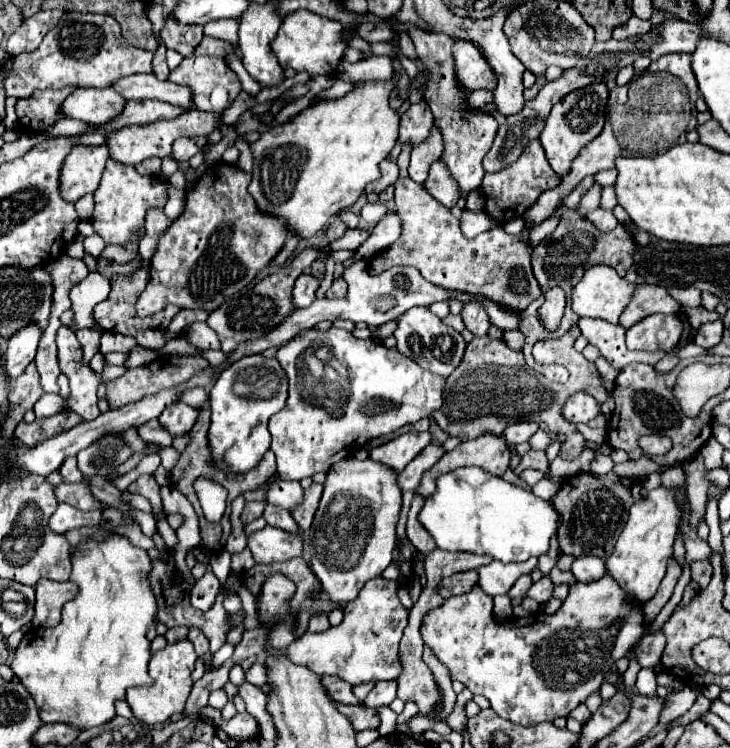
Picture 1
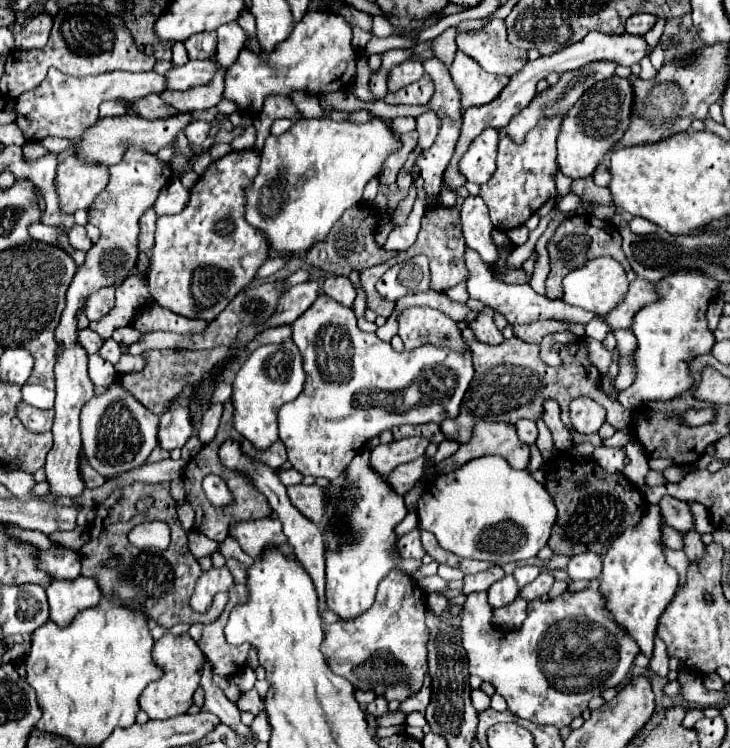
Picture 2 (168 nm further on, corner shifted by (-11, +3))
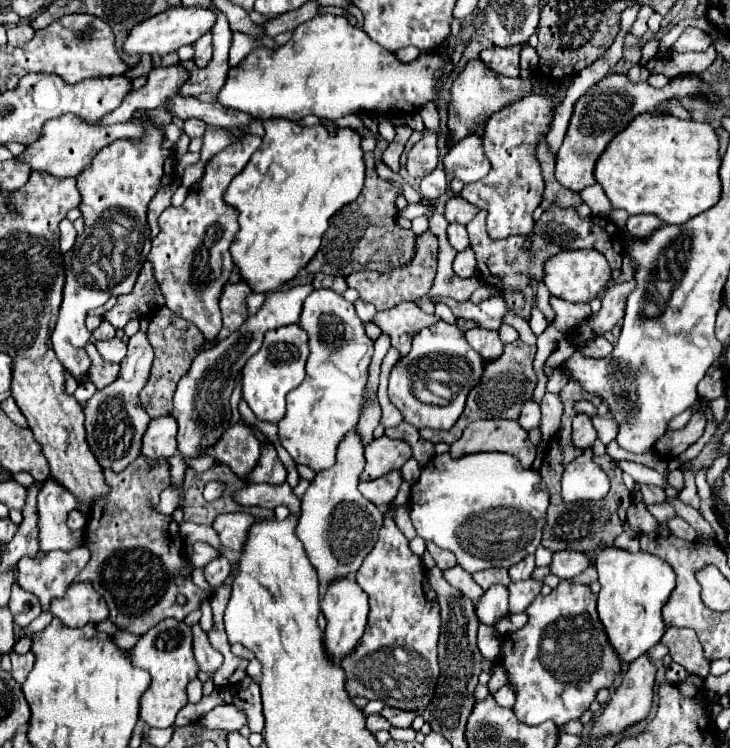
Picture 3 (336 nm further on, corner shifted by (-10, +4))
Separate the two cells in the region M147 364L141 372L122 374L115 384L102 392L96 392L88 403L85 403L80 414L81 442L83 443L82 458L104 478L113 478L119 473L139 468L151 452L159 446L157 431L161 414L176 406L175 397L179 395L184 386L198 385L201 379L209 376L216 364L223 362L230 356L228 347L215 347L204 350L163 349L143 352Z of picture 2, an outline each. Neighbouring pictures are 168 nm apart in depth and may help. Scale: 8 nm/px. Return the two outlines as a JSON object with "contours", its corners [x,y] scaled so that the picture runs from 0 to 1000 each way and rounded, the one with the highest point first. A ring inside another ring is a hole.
{"contours":[[[[295,464],[279,468],[223,467],[196,471],[201,487],[193,497],[163,501],[163,512],[192,540],[211,553],[223,553],[241,543],[240,531],[252,516],[271,515],[275,507],[286,503],[296,487],[315,476],[312,464]]],[[[160,508],[140,524],[132,524],[111,549],[112,612],[142,639],[190,626],[218,596],[219,557],[192,540]]]]}

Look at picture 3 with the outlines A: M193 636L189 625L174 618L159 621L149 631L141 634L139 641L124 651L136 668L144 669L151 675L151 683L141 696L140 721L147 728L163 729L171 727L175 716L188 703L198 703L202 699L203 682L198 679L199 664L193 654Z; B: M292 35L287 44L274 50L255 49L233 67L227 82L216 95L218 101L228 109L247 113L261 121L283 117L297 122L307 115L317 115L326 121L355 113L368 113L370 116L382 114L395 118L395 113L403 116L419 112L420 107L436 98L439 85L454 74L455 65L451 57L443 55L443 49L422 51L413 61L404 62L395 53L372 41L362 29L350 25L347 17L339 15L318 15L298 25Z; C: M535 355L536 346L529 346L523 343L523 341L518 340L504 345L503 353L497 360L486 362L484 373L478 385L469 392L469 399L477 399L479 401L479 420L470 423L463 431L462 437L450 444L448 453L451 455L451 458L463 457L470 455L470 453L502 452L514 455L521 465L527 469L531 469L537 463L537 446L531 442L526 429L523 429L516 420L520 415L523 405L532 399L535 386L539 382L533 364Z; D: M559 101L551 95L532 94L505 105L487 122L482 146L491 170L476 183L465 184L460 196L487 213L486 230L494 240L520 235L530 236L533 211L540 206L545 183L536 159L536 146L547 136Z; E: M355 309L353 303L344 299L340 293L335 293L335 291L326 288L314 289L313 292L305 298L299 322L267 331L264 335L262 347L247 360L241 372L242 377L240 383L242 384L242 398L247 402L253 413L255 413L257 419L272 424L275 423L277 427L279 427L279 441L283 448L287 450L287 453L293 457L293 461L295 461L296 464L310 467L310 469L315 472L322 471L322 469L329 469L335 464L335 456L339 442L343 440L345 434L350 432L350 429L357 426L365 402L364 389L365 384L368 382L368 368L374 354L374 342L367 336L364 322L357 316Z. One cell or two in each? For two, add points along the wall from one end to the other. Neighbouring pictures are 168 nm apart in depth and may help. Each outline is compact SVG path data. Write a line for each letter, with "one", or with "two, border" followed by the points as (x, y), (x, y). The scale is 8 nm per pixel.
A: two, border (197, 678), (195, 677), (185, 688), (188, 702)
B: one
C: two, border (479, 420), (494, 417), (515, 420)
D: one
E: two, border (299, 322), (308, 338), (305, 376), (285, 397), (285, 413), (275, 423)

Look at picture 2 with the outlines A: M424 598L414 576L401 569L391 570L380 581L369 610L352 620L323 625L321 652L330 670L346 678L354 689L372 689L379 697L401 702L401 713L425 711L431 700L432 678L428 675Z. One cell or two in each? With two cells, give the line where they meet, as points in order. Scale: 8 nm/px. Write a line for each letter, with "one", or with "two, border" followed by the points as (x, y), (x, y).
A: two, border (427, 673), (423, 678), (422, 685), (401, 703)

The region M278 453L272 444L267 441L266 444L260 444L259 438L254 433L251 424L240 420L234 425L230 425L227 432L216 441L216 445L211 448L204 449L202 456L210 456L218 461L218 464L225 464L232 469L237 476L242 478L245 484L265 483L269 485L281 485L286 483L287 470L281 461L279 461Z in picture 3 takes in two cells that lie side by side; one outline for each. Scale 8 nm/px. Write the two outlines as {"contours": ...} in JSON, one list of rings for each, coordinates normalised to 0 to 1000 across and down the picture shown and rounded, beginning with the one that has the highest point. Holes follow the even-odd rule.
{"contours":[[[[329,561],[315,568],[296,595],[279,600],[277,610],[288,610],[318,627],[325,636],[336,639],[355,616],[358,594],[344,567]]],[[[366,590],[359,594],[358,608],[349,626],[332,639],[336,647],[363,646],[368,648],[385,648],[392,646],[393,628],[385,616],[382,616],[381,606],[373,594]]]]}

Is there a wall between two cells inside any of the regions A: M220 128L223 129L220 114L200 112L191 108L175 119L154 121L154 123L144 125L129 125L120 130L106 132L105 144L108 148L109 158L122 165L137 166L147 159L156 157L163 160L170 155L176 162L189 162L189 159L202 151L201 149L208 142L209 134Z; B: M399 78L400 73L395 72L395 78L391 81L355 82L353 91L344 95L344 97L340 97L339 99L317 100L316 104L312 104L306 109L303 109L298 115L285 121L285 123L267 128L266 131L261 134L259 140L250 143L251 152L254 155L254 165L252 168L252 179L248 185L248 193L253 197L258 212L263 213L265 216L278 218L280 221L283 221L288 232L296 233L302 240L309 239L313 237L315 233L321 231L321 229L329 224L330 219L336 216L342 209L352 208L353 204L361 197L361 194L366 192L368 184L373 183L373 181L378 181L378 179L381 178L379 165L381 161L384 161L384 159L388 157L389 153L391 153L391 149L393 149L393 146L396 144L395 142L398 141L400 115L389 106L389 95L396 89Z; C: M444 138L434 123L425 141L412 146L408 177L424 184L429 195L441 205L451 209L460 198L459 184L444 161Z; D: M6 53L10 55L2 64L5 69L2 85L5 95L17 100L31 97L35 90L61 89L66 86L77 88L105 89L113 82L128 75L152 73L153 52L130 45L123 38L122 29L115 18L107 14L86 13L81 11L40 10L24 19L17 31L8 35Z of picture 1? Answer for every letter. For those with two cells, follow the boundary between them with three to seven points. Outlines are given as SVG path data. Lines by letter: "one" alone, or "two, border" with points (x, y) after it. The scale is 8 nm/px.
A: two, border (206, 138), (203, 135), (181, 136), (172, 143), (171, 154)
B: one
C: two, border (441, 158), (439, 157), (429, 167), (424, 183)
D: two, border (64, 12), (35, 48), (10, 56)

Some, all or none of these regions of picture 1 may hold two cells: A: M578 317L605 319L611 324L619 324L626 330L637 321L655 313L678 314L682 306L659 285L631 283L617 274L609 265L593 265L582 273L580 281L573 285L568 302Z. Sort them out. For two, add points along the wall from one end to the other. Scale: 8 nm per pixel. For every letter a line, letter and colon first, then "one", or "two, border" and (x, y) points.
A: two, border (635, 283), (628, 302), (618, 316), (618, 323)

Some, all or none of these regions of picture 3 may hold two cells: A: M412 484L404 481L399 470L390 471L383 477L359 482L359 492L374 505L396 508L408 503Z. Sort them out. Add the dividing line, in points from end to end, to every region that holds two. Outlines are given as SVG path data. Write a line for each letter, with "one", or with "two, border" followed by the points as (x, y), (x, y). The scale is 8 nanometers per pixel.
A: two, border (403, 481), (389, 503), (391, 506)

